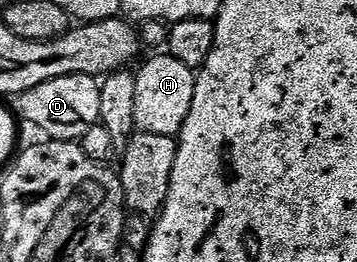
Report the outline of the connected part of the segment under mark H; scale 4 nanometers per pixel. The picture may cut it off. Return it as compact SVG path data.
M160 52L156 58L149 59L135 74L136 127L142 132L153 132L157 136L175 138L189 116L189 108L193 108L196 77L196 71L185 68L185 64L181 64L181 60L177 60L172 54Z

